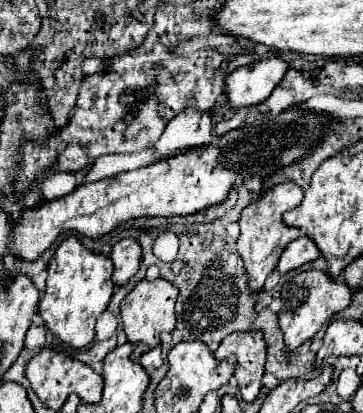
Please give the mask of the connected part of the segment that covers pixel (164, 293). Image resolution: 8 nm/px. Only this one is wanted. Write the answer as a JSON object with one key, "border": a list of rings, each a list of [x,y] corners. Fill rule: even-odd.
{"border":[[[142,279],[122,301],[120,305],[120,317],[122,317],[122,329],[128,337],[128,341],[134,345],[132,351],[132,359],[138,361],[144,353],[148,353],[150,349],[154,349],[156,345],[160,345],[160,335],[164,331],[172,331],[176,325],[176,315],[174,315],[174,303],[178,297],[178,289],[174,287],[174,283],[166,281],[166,279],[156,279],[156,281],[148,281]]]}

